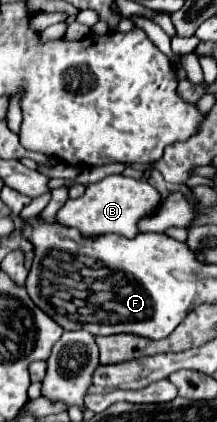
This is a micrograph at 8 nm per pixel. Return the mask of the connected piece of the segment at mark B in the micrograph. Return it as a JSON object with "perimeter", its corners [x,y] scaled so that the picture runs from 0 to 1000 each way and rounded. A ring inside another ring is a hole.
{"perimeter":[[[507,415],[452,434],[406,438],[378,467],[313,472],[304,486],[267,500],[258,524],[313,538],[341,538],[406,562],[535,552],[608,566],[645,552],[636,528],[673,514],[700,514],[737,491],[737,476],[747,476],[737,457],[700,438],[682,438],[682,429],[608,424],[571,415]]]}

